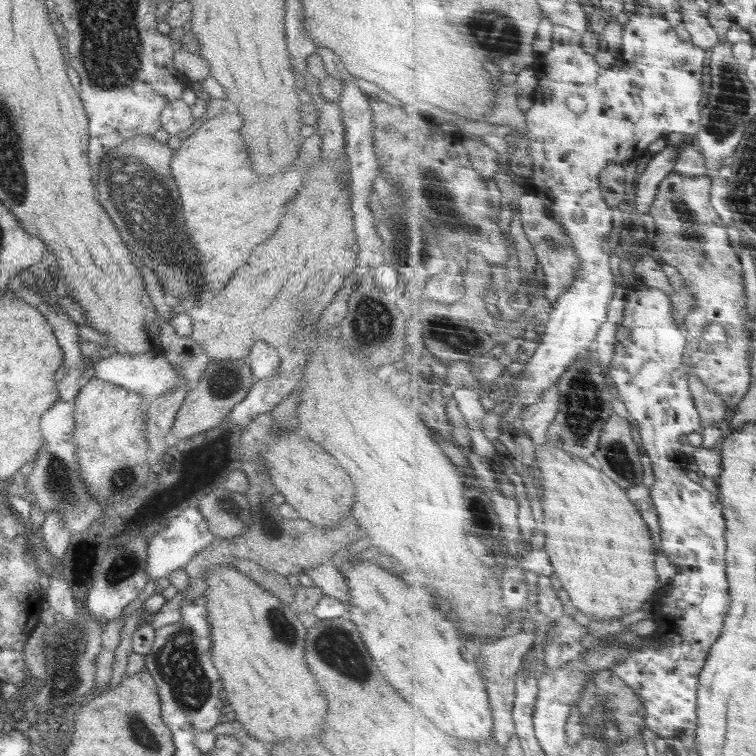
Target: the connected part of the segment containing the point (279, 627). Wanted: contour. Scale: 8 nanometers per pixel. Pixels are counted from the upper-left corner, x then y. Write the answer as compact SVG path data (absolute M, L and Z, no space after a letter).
M214 566L205 572L205 580L207 589L203 598L206 600L211 626L211 659L220 675L222 690L227 692L230 718L236 719L246 732L269 748L283 743L286 741L284 738L316 738L316 732L320 732L320 726L324 724L328 702L304 662L307 628L289 605L272 596L270 591L239 573L233 566Z

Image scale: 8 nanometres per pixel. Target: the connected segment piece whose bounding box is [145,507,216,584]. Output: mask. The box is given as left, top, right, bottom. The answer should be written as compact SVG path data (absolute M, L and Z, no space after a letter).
M188 507L180 511L178 516L166 518L167 529L163 529L154 538L147 542L146 573L149 580L158 584L160 578L169 576L174 570L185 567L202 550L206 550L215 539L215 534L210 532L205 518L196 507Z

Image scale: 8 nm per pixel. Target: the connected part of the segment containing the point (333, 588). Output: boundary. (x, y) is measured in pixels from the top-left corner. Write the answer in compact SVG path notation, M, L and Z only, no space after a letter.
M321 565L312 570L307 570L307 575L312 578L316 587L320 588L324 595L337 598L340 602L349 605L349 586L339 567L334 565Z

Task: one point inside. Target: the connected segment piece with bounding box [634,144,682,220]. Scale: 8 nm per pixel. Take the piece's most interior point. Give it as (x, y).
(660, 167)

